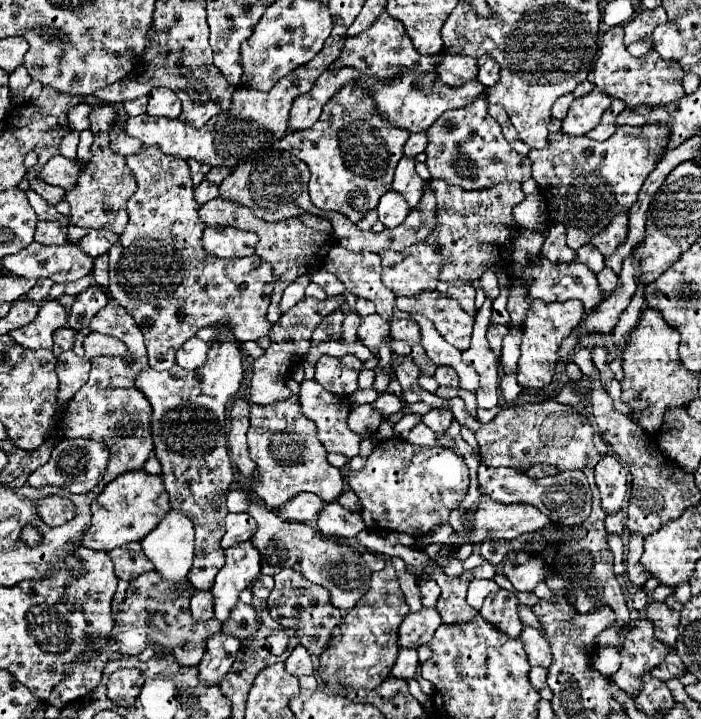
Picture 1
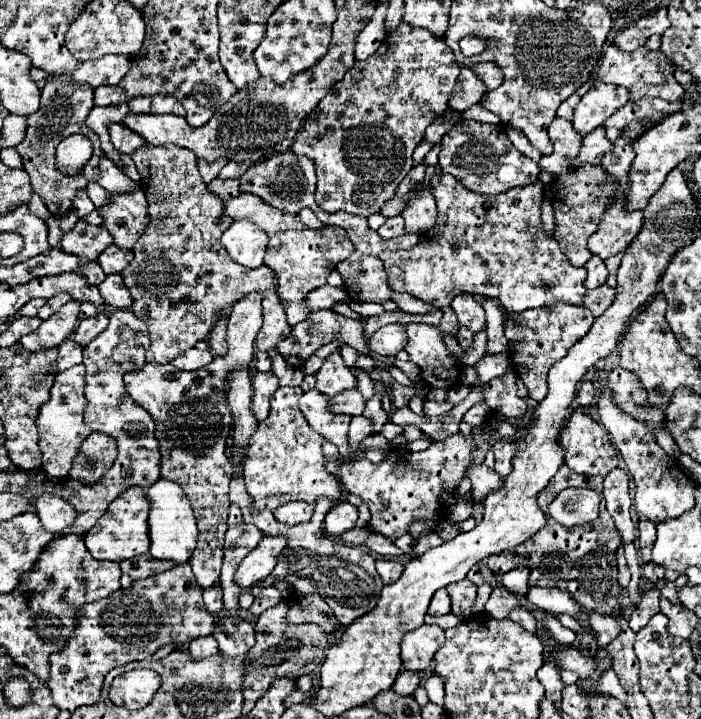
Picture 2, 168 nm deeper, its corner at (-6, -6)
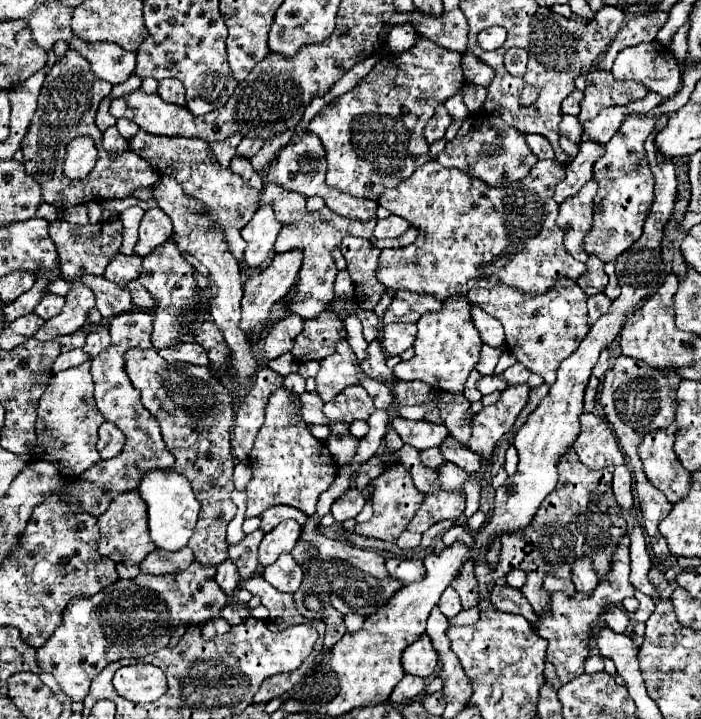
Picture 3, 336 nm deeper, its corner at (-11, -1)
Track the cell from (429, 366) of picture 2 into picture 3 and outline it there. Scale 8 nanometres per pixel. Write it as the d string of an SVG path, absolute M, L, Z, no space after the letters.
M466 296L460 298L448 298L442 302L442 310L428 312L418 320L418 336L414 340L414 356L406 362L400 362L394 366L394 372L398 380L420 380L430 384L434 390L440 392L456 392L462 394L464 384L474 370L480 350L482 350L482 338L472 324L470 316L470 302Z

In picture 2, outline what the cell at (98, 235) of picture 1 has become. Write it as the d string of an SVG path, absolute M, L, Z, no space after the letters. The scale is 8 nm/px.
M109 245L101 255L99 255L99 265L103 267L103 271L107 273L107 275L111 275L111 273L121 273L123 269L125 269L125 265L131 261L131 251L123 251L123 249L119 249L119 247L115 247L115 245Z

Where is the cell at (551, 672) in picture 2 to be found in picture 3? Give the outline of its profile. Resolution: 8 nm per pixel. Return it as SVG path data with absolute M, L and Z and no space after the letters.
M624 534L624 538L620 538L620 546L616 546L616 550L612 554L610 572L598 582L598 586L594 588L592 594L576 592L574 596L568 596L564 592L552 592L550 602L548 602L550 608L544 610L538 616L538 622L532 624L536 634L546 634L546 640L548 640L546 660L554 664L562 684L566 684L572 678L584 674L584 662L586 662L588 652L590 652L588 640L594 636L592 630L602 626L600 614L604 614L606 608L610 608L612 604L620 604L624 598L634 596L634 586L628 580L628 574L630 574L628 546L630 546L630 538Z

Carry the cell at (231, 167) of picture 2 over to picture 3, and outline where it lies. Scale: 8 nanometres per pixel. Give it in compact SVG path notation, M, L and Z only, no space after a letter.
M244 138L238 146L238 154L244 158L252 158L262 148L262 144L264 142L260 142L260 138Z

